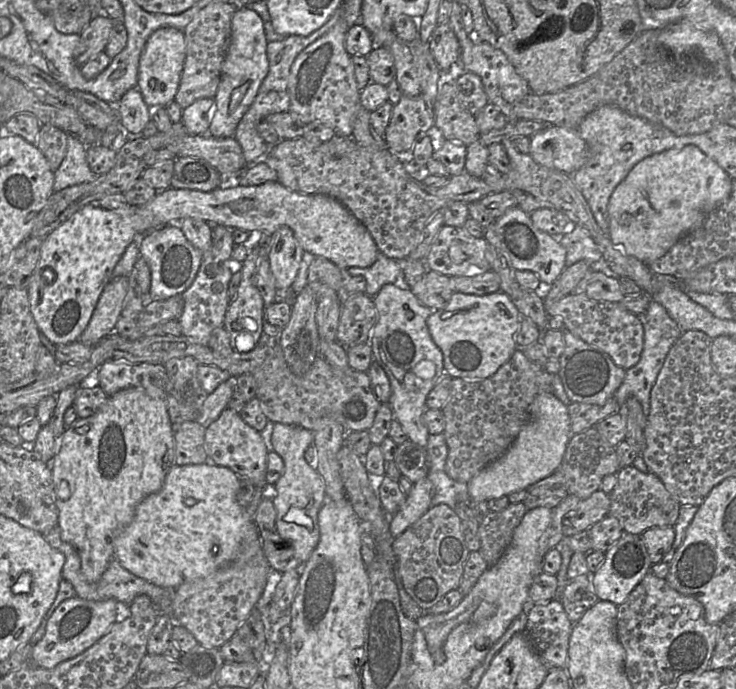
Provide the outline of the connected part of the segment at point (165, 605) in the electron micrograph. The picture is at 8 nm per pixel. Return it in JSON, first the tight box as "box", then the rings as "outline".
{"box":[44,525,173,613],"outline":[[[58,525],[51,529],[48,533],[44,534],[44,538],[52,548],[62,552],[65,555],[65,563],[62,569],[62,579],[67,580],[72,584],[77,597],[93,601],[114,599],[117,602],[124,604],[124,609],[127,609],[137,596],[146,595],[151,599],[154,606],[157,608],[157,613],[171,613],[173,590],[161,588],[133,575],[120,565],[115,556],[109,562],[108,567],[101,578],[95,583],[90,583],[84,578],[81,572],[81,559],[77,550],[70,543],[61,539],[60,528]]]}

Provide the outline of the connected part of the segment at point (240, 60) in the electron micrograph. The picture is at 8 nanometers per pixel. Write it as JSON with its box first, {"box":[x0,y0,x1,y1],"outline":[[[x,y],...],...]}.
{"box":[207,7,268,137],"outline":[[[238,7],[232,17],[231,41],[222,63],[220,83],[214,97],[215,108],[207,132],[212,137],[234,137],[238,123],[254,102],[268,74],[267,44],[263,21],[258,13],[247,7]]]}

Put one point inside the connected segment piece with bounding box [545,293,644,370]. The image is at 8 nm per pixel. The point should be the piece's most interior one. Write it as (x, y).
(606, 325)

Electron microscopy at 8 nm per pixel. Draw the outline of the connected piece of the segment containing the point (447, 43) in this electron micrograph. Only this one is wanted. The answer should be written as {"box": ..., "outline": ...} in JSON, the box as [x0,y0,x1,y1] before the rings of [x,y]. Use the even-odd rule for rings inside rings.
{"box":[428,22,460,72],"outline":[[[449,22],[439,24],[428,42],[430,52],[441,72],[450,69],[460,56],[460,44]]]}

